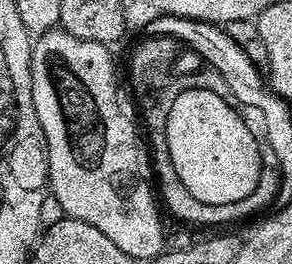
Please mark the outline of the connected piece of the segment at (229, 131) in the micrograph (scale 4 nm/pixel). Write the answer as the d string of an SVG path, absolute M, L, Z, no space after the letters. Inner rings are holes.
M205 85L189 87L172 101L166 126L168 153L180 181L184 181L184 189L188 189L196 201L208 205L244 201L244 197L256 189L262 172L263 148L259 136L250 132L249 125L242 120L243 112L222 95L209 91Z

